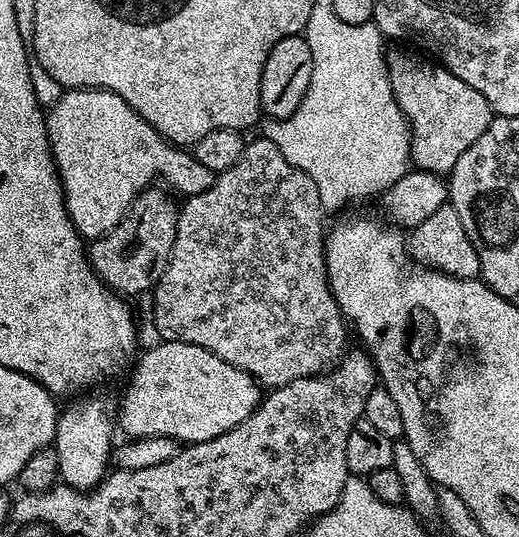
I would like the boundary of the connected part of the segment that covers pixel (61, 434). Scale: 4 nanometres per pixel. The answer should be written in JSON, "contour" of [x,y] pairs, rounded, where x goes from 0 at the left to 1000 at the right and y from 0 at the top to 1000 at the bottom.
{"contour":[[[168,734],[162,736],[158,741],[162,745],[146,743],[143,749],[146,752],[137,752],[131,756],[131,760],[123,758],[119,765],[114,769],[114,784],[110,786],[110,801],[106,803],[106,816],[102,821],[102,832],[106,838],[106,844],[110,845],[110,860],[112,860],[112,875],[114,875],[114,888],[116,896],[119,899],[135,903],[137,909],[145,909],[152,914],[175,914],[183,907],[189,907],[193,896],[200,892],[204,885],[208,885],[212,868],[214,868],[214,840],[218,832],[218,819],[214,819],[214,790],[218,797],[218,788],[222,782],[222,760],[220,754],[214,756],[214,745],[206,737],[175,737],[183,734]]]}

